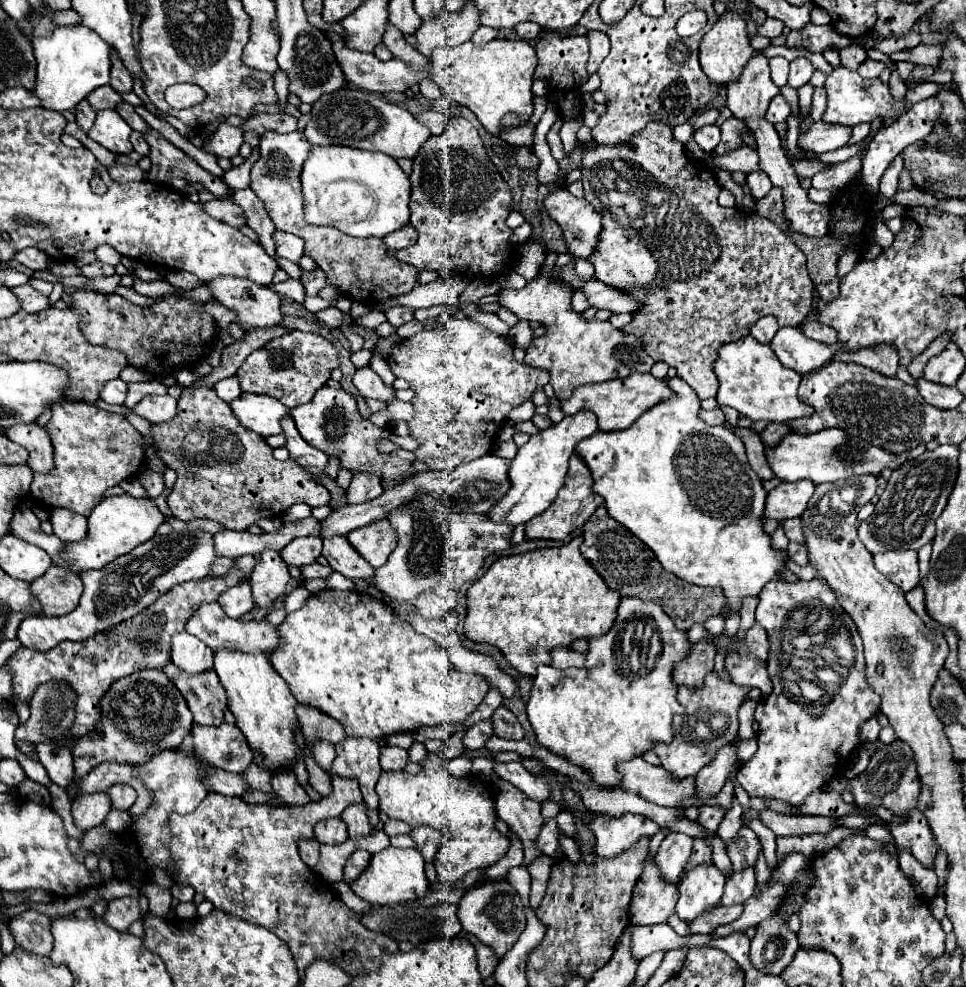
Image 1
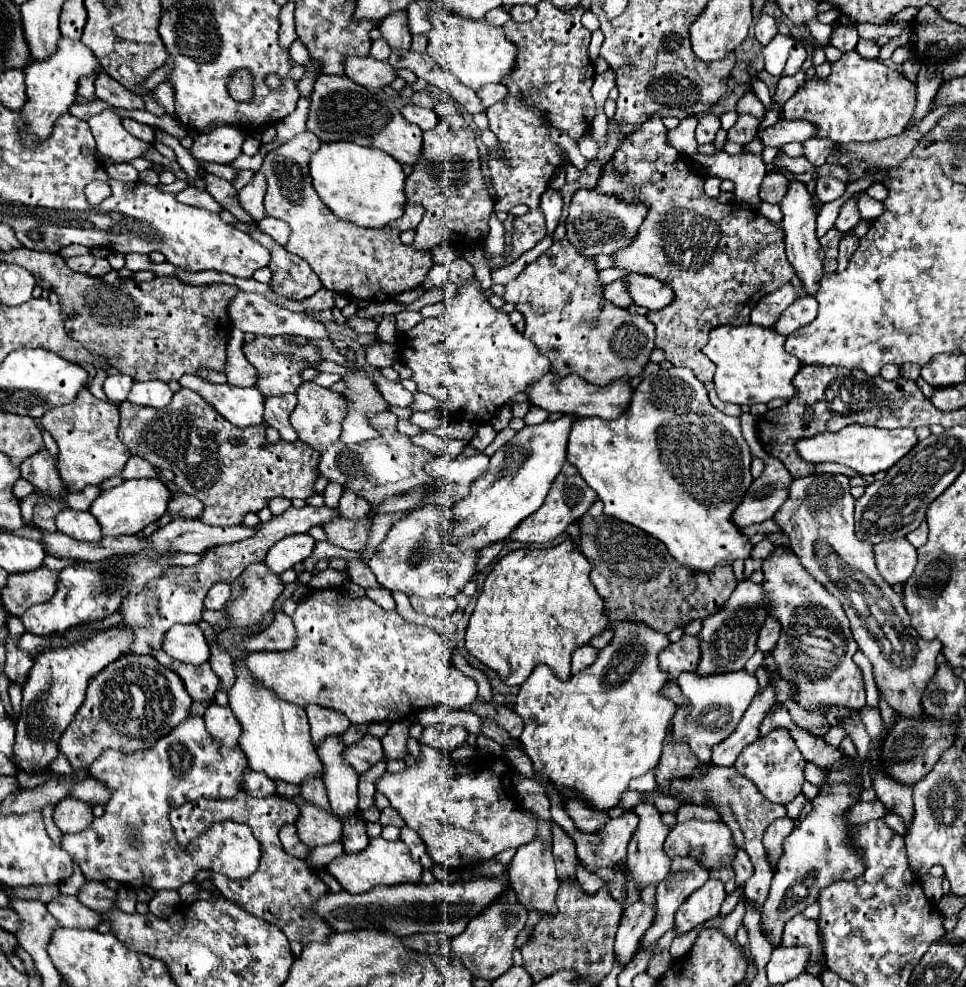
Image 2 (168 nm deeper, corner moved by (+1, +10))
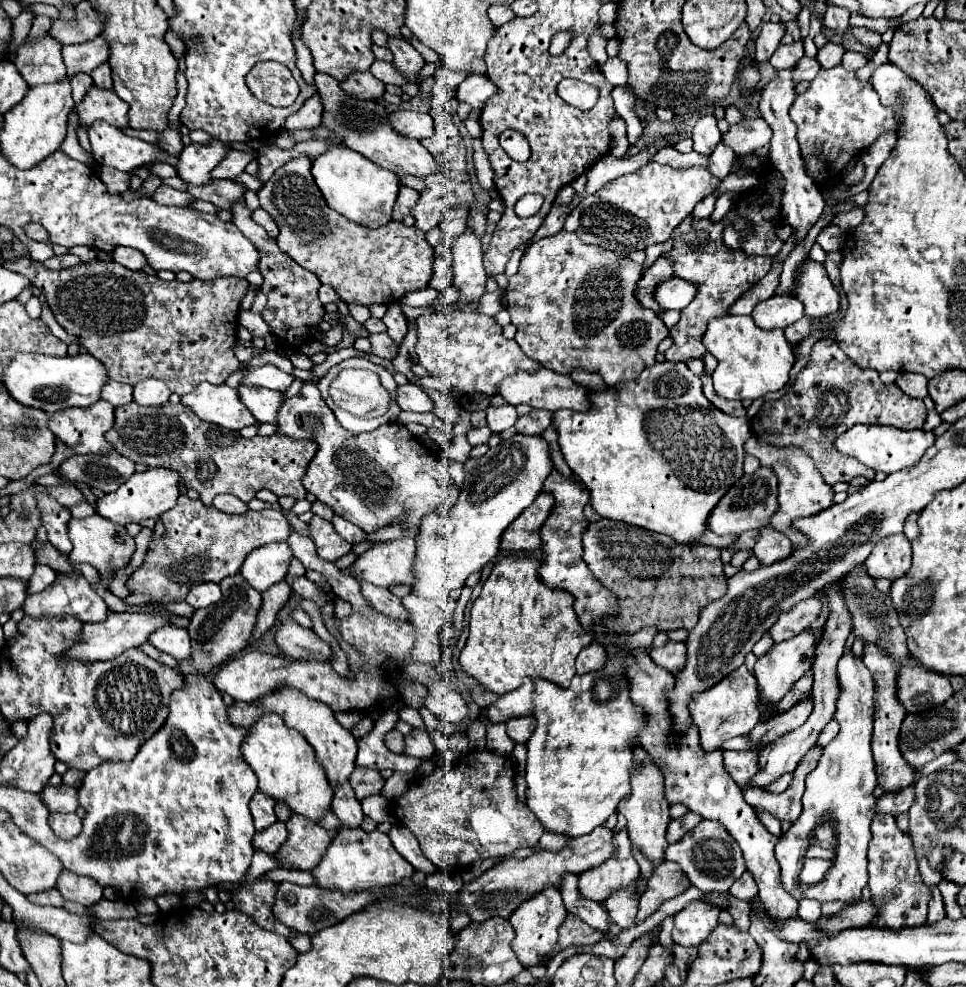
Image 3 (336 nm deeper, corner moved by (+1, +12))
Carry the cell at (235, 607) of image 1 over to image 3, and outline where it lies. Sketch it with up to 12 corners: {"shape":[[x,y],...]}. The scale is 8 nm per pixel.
{"shape":[[199,583],[187,595],[193,609],[221,599],[217,583]]}

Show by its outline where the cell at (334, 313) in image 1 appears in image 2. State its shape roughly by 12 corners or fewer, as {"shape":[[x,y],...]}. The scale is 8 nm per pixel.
{"shape":[[359,315],[347,317],[347,325],[357,333],[375,333],[377,323]]}

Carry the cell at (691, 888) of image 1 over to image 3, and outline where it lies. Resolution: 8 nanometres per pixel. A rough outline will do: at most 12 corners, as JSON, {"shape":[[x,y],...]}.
{"shape":[[691,901],[675,915],[673,943],[699,947],[721,911]]}

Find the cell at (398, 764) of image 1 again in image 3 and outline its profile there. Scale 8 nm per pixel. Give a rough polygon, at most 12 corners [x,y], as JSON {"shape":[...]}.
{"shape":[[397,729],[383,743],[393,753],[403,753],[403,735]]}

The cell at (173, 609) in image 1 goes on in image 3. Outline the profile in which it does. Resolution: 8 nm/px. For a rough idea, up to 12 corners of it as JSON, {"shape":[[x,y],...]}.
{"shape":[[187,495],[161,515],[131,593],[183,601],[287,541],[281,511],[229,515]]}

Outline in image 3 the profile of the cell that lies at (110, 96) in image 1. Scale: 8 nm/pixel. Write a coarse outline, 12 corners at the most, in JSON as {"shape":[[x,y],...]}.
{"shape":[[109,63],[91,71],[97,87],[113,89]]}

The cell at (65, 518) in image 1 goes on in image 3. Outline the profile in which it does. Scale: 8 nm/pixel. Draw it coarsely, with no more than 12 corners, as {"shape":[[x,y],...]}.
{"shape":[[101,515],[69,521],[69,563],[103,585],[129,565],[135,541]]}

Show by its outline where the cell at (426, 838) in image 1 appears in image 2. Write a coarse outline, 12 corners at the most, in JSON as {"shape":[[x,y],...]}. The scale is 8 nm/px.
{"shape":[[403,827],[401,841],[407,843],[411,857],[423,869],[431,869],[421,835],[415,829]]}

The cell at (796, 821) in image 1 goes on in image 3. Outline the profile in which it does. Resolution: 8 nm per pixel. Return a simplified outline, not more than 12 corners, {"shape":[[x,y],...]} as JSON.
{"shape":[[915,787],[885,793],[877,813],[893,817],[907,813],[915,801]]}

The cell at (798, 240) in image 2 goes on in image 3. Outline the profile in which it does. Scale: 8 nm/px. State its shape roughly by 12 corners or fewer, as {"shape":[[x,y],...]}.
{"shape":[[807,259],[797,299],[805,317],[839,311],[839,293],[823,265]]}

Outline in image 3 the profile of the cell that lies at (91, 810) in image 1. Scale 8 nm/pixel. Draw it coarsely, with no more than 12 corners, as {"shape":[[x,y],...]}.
{"shape":[[75,813],[49,817],[49,827],[61,839],[81,831],[81,817]]}

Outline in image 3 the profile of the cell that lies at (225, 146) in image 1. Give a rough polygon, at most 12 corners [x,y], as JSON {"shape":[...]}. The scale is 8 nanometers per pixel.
{"shape":[[219,141],[191,143],[179,155],[177,175],[189,185],[211,183],[227,151]]}

